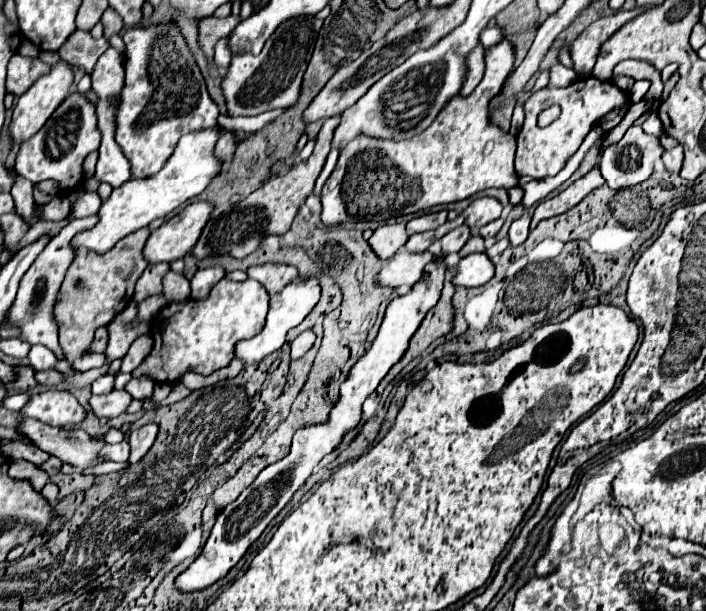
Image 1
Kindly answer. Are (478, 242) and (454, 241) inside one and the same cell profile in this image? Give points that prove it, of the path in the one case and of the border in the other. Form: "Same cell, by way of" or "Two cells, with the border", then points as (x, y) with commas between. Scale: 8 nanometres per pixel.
Two cells, with the border (459, 253), (460, 249), (462, 249), (462, 247), (464, 247), (464, 245), (468, 242), (468, 239), (470, 239), (471, 235)

